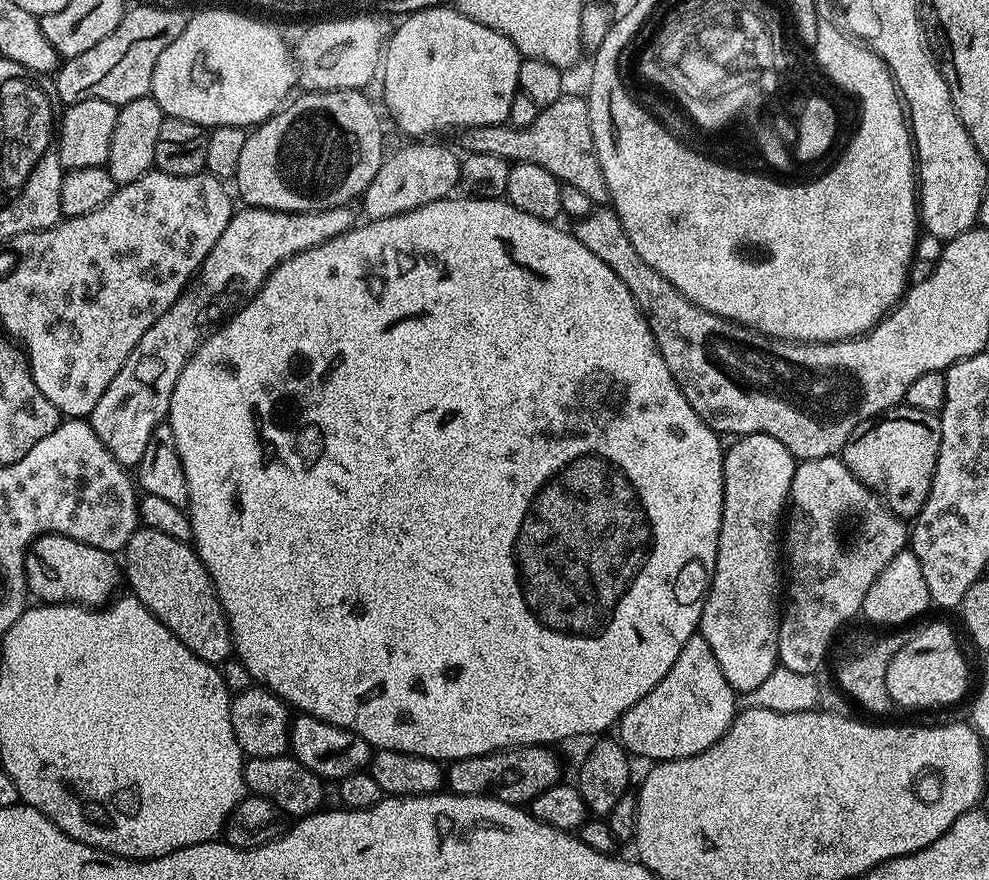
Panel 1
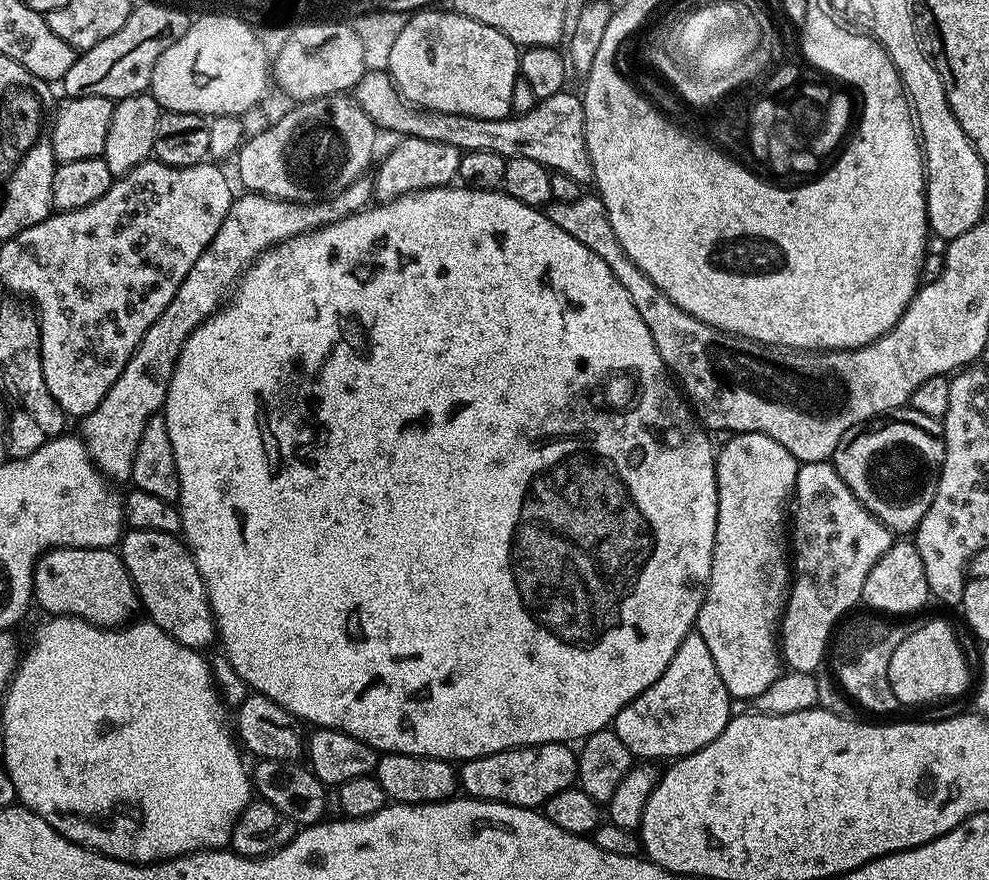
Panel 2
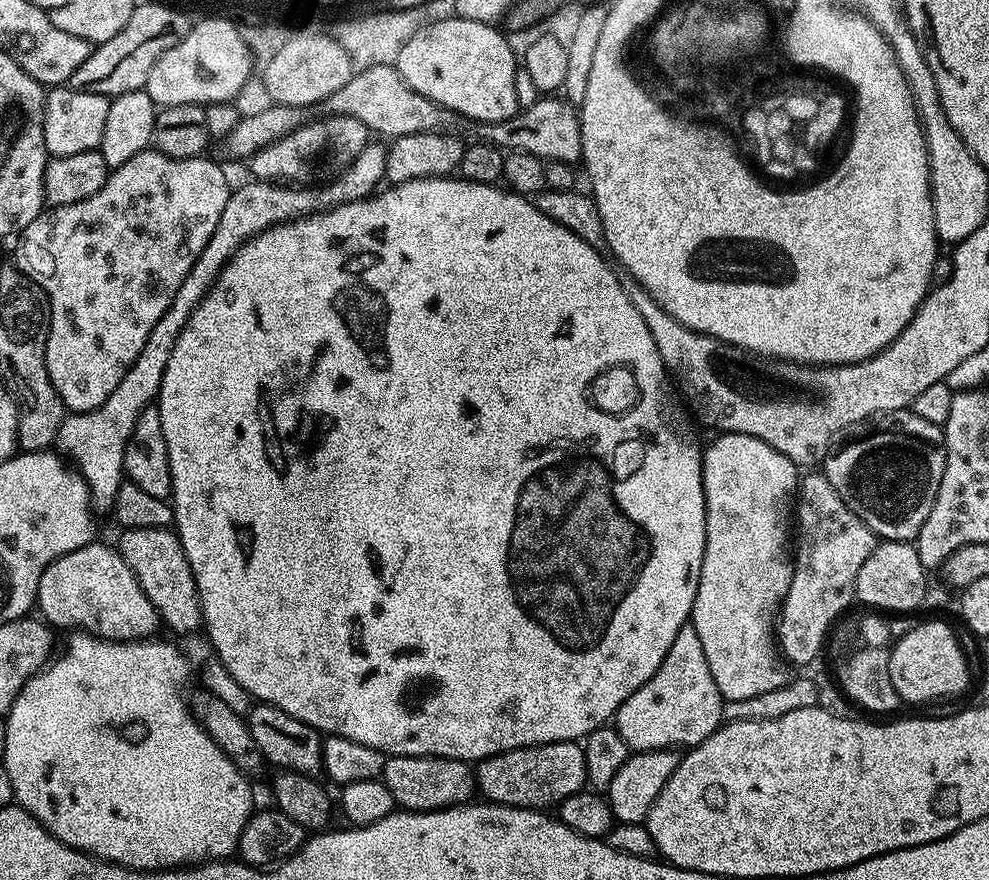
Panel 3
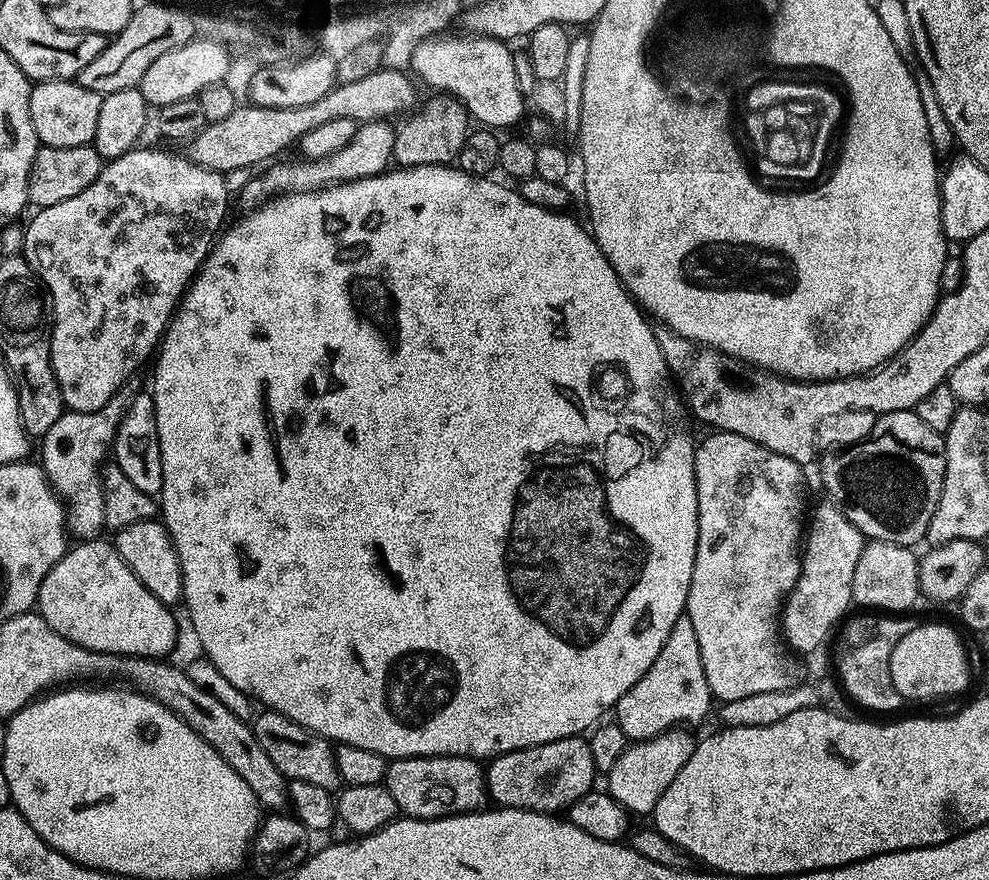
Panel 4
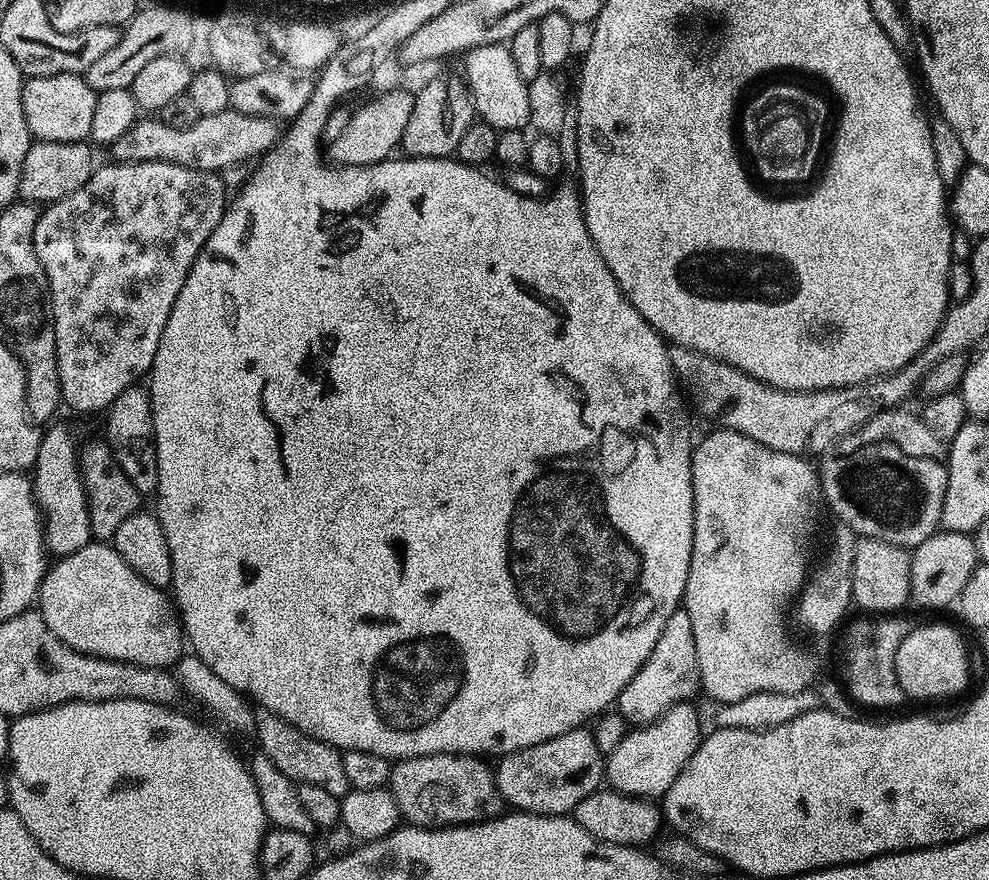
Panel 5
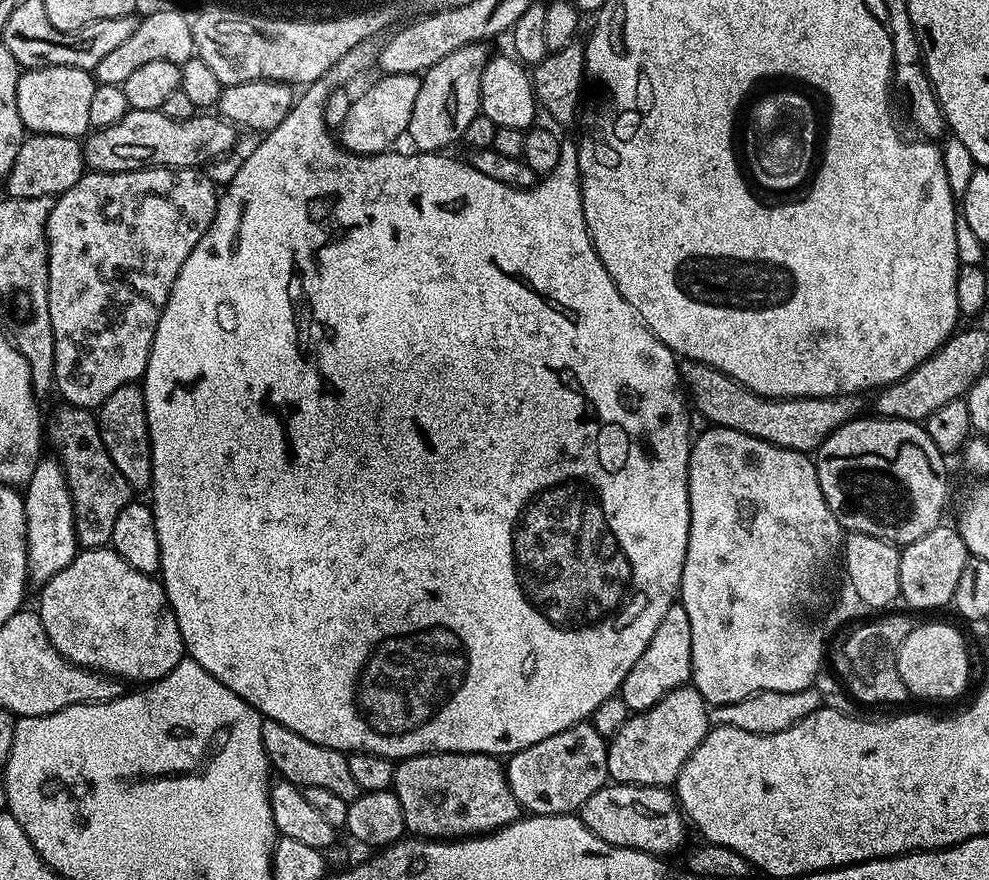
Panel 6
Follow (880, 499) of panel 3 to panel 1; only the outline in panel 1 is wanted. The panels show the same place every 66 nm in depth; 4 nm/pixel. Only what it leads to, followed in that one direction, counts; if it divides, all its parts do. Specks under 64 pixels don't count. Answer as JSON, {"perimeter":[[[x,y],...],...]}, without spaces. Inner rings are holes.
{"perimeter":[[[907,406],[888,408],[871,422],[856,428],[838,455],[854,475],[868,487],[869,493],[881,496],[888,503],[887,511],[897,518],[914,518],[922,510],[930,494],[940,449],[940,418],[935,412],[914,410]]]}

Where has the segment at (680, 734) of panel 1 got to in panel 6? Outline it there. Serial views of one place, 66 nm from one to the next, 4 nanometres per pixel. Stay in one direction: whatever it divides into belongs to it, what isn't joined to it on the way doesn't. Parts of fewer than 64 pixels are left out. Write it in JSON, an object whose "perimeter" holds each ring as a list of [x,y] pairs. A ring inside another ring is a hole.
{"perimeter":[[[674,603],[670,610],[658,622],[658,630],[654,630],[654,638],[650,638],[650,646],[642,650],[638,662],[630,666],[630,674],[622,678],[619,695],[626,702],[629,713],[635,714],[650,710],[670,690],[683,688],[692,678],[692,643],[690,642],[690,614],[679,604]]]}

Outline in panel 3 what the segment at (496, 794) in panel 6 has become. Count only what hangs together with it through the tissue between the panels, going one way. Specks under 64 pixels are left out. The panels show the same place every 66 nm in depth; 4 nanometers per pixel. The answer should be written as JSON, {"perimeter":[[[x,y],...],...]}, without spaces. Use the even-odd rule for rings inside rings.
{"perimeter":[[[389,756],[384,762],[382,779],[397,805],[409,812],[433,812],[439,808],[453,808],[455,804],[467,804],[477,791],[473,769],[465,761],[441,756]]]}

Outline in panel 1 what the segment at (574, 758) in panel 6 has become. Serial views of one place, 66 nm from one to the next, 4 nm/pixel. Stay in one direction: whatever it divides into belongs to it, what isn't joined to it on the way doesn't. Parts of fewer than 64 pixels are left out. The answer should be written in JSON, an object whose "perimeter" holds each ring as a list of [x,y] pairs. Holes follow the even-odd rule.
{"perimeter":[[[522,744],[518,748],[502,748],[474,758],[453,760],[446,768],[447,791],[457,796],[491,796],[507,804],[531,805],[542,790],[561,783],[560,760],[552,752],[555,751],[543,744]]]}

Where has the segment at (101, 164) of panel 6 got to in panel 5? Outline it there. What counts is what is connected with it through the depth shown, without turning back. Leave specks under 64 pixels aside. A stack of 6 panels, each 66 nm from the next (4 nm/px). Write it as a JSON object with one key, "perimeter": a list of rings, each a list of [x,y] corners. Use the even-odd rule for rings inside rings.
{"perimeter":[[[231,110],[209,116],[201,115],[198,122],[186,130],[174,130],[174,126],[166,126],[159,118],[140,118],[134,126],[130,126],[130,130],[126,130],[126,134],[122,134],[122,138],[118,138],[118,142],[110,146],[110,152],[111,159],[121,164],[161,160],[220,174],[223,168],[232,168],[243,160],[255,161],[263,157],[265,152],[276,147],[276,141],[281,135],[282,128],[277,121]]]}

